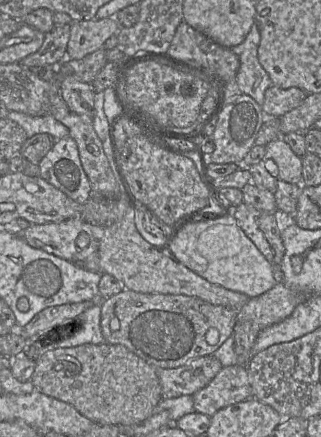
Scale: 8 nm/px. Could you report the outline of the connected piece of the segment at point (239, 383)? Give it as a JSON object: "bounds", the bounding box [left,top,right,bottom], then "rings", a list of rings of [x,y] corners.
{"bounds":[193,365,252,417],"rings":[[[231,365],[220,372],[193,396],[196,412],[212,417],[217,411],[229,405],[252,397],[252,387],[247,366]]]}

